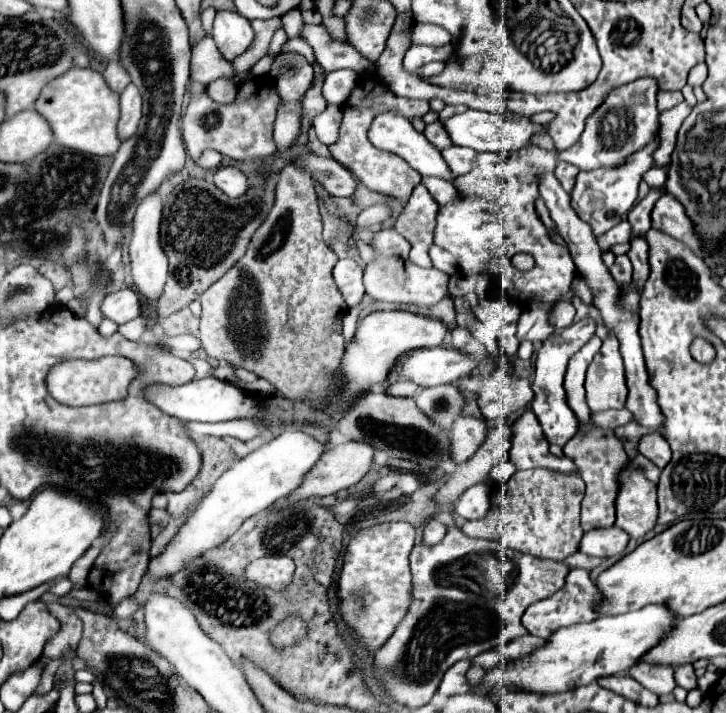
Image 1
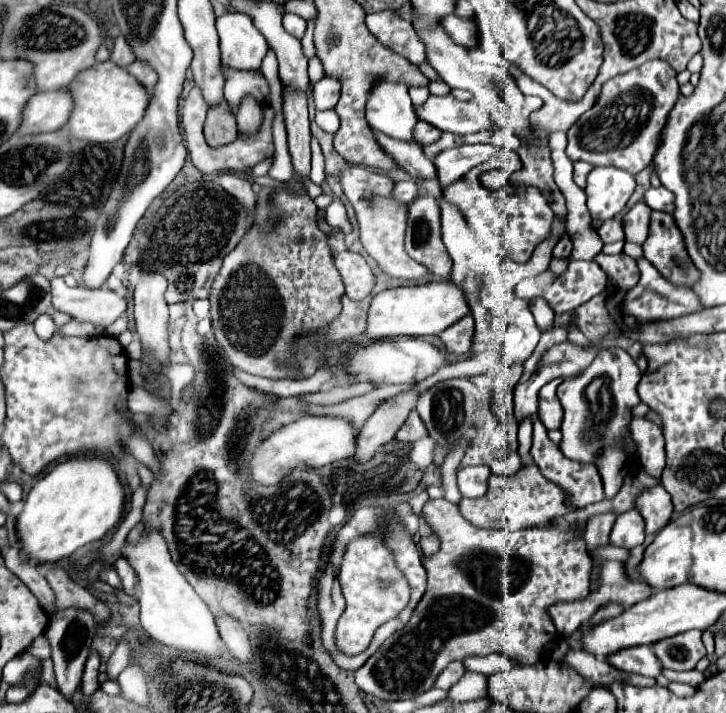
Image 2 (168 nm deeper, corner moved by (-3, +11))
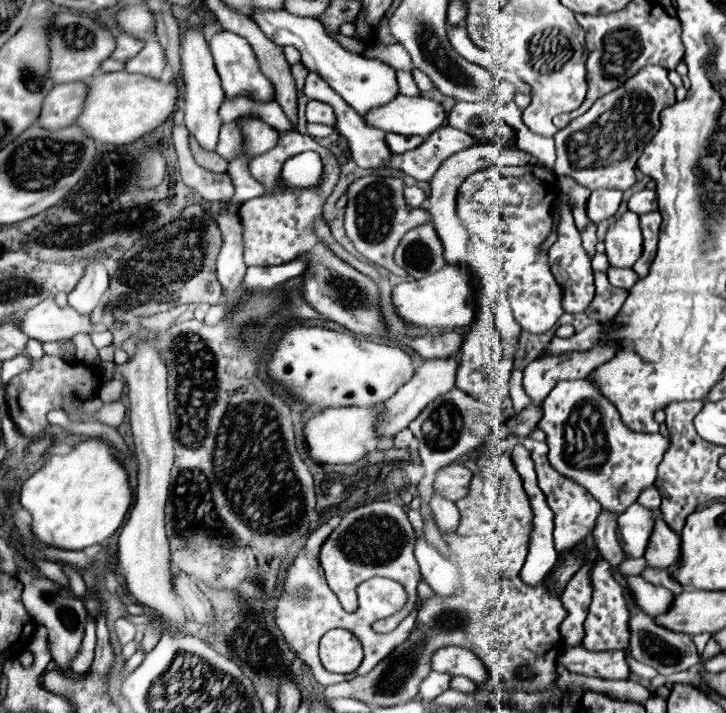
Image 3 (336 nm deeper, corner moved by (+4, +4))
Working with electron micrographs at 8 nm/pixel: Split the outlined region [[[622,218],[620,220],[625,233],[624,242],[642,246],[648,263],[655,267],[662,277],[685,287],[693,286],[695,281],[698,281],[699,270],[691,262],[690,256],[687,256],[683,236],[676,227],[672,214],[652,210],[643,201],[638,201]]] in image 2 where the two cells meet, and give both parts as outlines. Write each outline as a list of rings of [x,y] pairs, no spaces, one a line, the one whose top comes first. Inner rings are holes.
[[[643,201],[629,208],[622,217],[621,224],[625,233],[624,242],[631,242],[643,246],[649,235],[649,224],[652,209]]]
[[[652,210],[649,235],[642,248],[648,263],[668,281],[685,287],[698,281],[699,270],[687,256],[683,236],[672,214]]]

